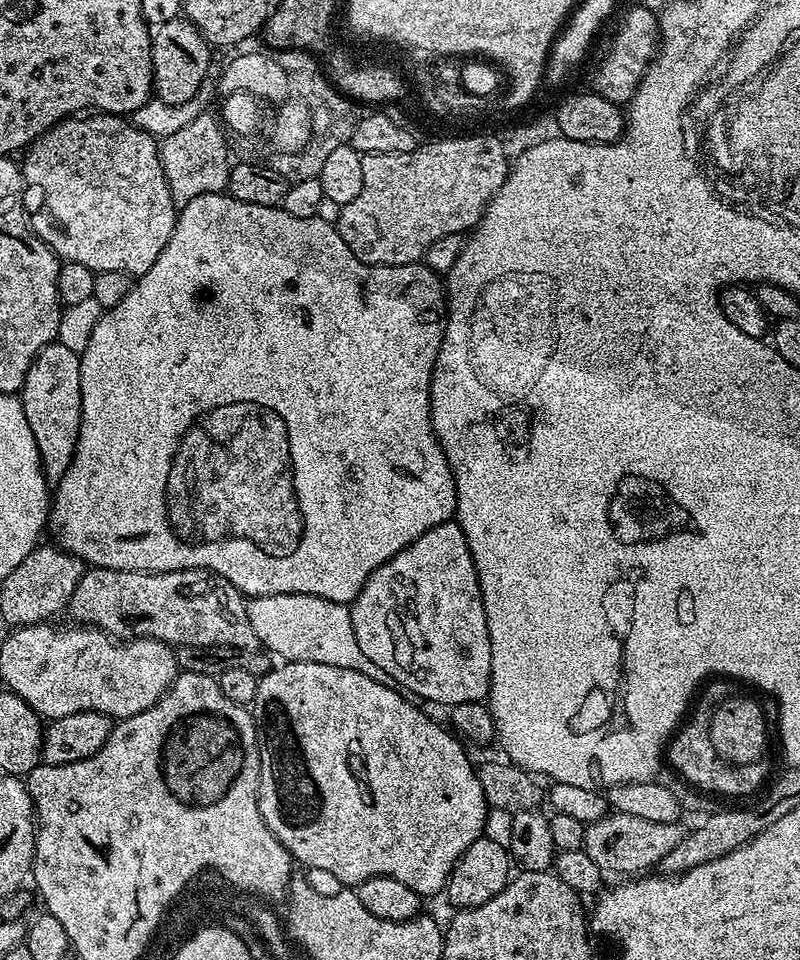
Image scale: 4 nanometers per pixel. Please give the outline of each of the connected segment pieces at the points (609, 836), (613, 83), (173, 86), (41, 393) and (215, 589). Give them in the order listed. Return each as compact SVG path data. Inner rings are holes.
M609 811L608 815L587 825L584 830L585 854L593 860L601 873L621 872L621 877L632 878L655 869L682 842L685 829L679 823L649 822L646 818L633 818L630 814Z
M648 8L630 9L621 18L620 25L612 36L612 45L609 46L608 53L601 58L600 65L592 76L591 91L615 104L627 105L647 72L650 61L657 55L661 40L657 13L652 13Z
M187 18L155 25L152 32L152 87L155 99L162 104L181 104L194 98L208 77L212 52L204 35Z
M59 342L47 344L32 360L30 370L26 370L24 385L18 395L26 422L30 422L30 434L34 434L34 442L38 446L44 479L57 482L62 474L66 474L74 458L80 433L80 353Z
M89 567L81 576L74 594L68 602L67 615L72 615L73 621L84 626L99 628L107 636L115 638L117 641L125 640L161 640L164 644L171 644L181 648L237 648L240 652L258 652L262 645L260 639L254 634L254 626L250 626L250 616L244 593L238 589L224 576L216 576L207 568L191 568L190 570L174 570L173 572L127 572L126 570L110 570L109 568Z

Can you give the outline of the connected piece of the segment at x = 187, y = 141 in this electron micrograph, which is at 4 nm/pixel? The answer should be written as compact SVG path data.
M205 112L198 118L174 134L161 141L160 161L166 174L170 194L176 199L177 205L190 202L190 198L198 198L198 194L224 192L228 186L230 170L230 146L221 123Z

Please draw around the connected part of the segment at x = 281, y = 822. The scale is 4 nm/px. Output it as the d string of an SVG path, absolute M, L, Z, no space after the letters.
M290 660L279 666L281 668L273 667L265 676L259 677L258 694L250 706L252 717L256 719L258 740L262 745L256 805L268 829L282 842L282 846L297 865L305 864L308 868L317 868L318 871L341 880L344 883L341 885L355 886L366 882L366 878L385 876L410 886L410 890L414 890L422 898L436 896L439 892L441 895L447 889L450 874L462 854L466 854L466 850L479 836L485 835L485 824L490 811L482 794L480 773L474 764L472 768L471 758L464 753L465 745L445 725L444 729L438 721L431 720L419 708L421 705L409 699L403 691L388 684L374 682L374 678L358 670L301 660Z

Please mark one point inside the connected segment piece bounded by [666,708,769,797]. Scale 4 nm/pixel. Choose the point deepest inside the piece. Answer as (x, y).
(692, 755)

